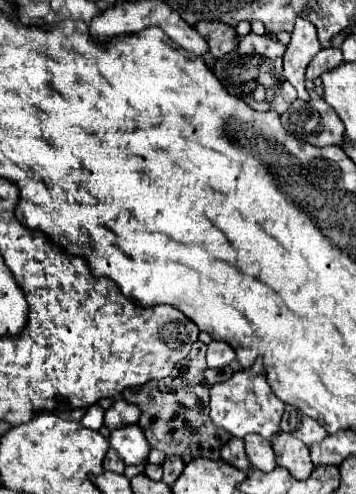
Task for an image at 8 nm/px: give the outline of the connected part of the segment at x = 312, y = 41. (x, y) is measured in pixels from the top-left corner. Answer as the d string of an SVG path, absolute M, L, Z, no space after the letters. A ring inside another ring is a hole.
M299 18L295 22L295 30L291 34L291 42L285 52L285 78L295 86L301 100L309 100L307 88L305 88L305 70L307 64L315 58L315 54L321 50L321 44L317 40L317 30L309 20Z

